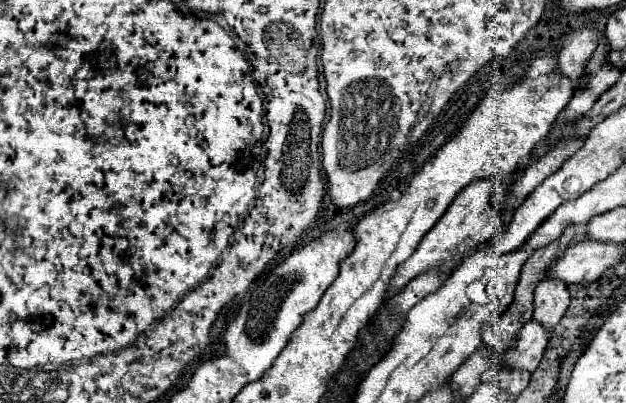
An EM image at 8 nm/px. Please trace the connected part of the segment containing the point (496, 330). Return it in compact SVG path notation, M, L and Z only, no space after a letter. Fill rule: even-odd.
M568 226L566 232L556 242L552 242L552 244L548 244L548 246L544 246L544 248L540 248L532 254L532 258L522 266L522 274L520 274L515 289L514 302L510 304L508 310L502 316L498 316L494 320L488 320L484 324L484 328L482 328L484 330L484 344L482 346L490 348L492 352L502 352L502 350L510 348L510 344L514 344L514 336L518 336L518 328L522 328L522 324L526 324L526 320L530 320L530 316L533 315L533 294L536 284L542 280L542 268L546 268L546 264L550 264L550 260L554 260L554 256L562 256L562 252L570 246L572 238L574 238L574 226Z

